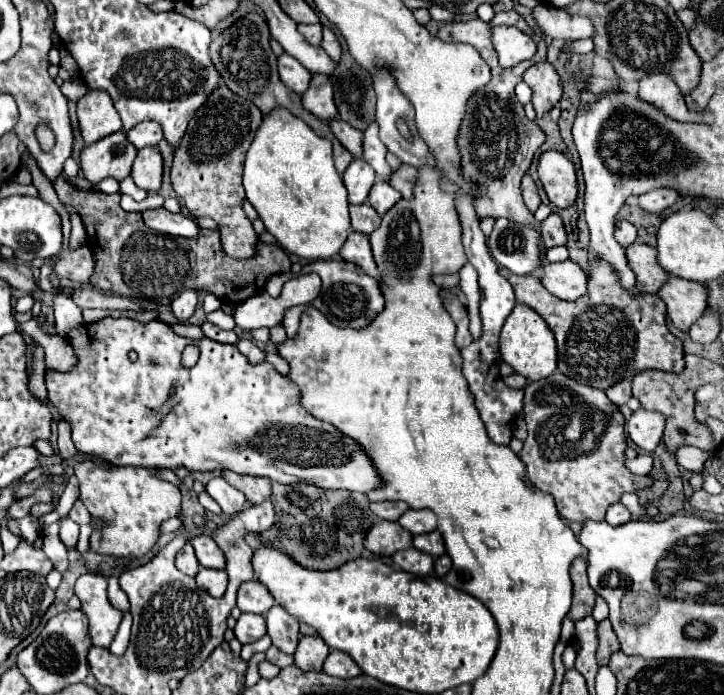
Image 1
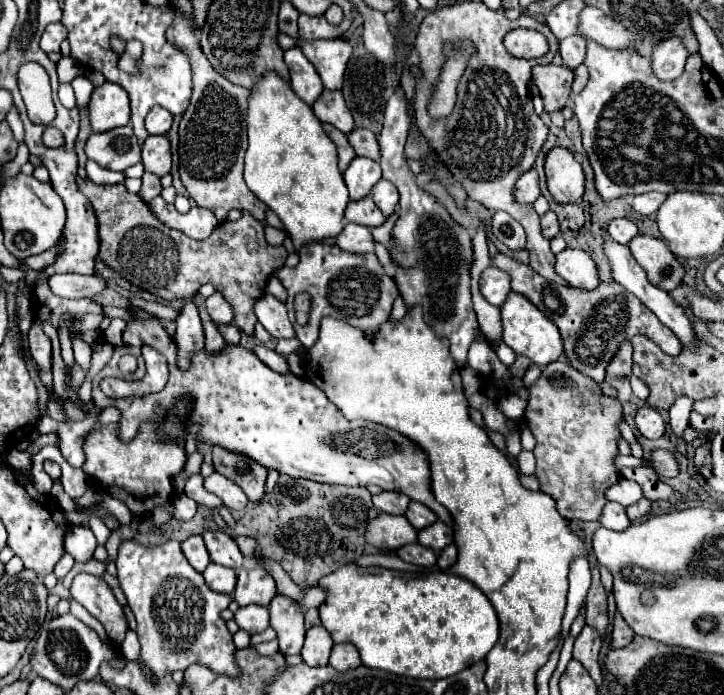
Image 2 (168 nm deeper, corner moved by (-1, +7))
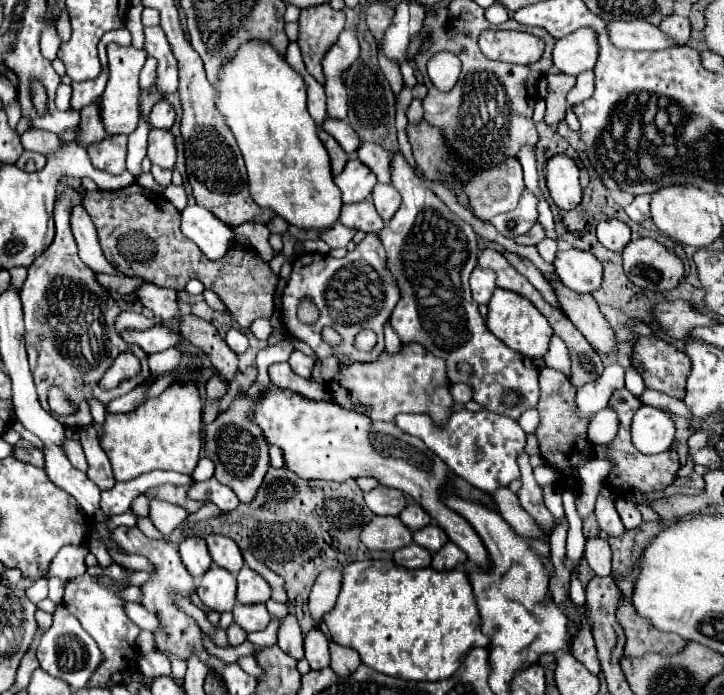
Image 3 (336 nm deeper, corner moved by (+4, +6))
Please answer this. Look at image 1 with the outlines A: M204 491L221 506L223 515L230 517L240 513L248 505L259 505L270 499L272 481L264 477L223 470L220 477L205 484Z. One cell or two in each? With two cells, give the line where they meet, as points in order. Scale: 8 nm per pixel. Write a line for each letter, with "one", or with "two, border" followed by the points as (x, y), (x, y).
A: two, border (220, 477), (222, 476), (232, 486), (237, 488), (249, 504)

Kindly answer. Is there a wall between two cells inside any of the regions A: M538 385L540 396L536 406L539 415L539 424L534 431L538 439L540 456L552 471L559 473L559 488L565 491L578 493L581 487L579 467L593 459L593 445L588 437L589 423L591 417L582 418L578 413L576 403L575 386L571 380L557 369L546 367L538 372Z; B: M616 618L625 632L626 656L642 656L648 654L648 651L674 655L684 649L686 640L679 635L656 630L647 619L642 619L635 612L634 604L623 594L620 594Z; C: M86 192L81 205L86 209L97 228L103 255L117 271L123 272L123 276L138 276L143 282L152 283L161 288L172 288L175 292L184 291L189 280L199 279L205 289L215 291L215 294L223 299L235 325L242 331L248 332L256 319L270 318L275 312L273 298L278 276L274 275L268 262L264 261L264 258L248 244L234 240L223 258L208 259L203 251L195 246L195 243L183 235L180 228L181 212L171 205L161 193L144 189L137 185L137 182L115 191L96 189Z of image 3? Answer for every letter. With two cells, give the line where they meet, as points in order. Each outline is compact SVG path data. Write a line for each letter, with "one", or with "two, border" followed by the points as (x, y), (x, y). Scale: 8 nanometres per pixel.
A: one
B: one
C: one

